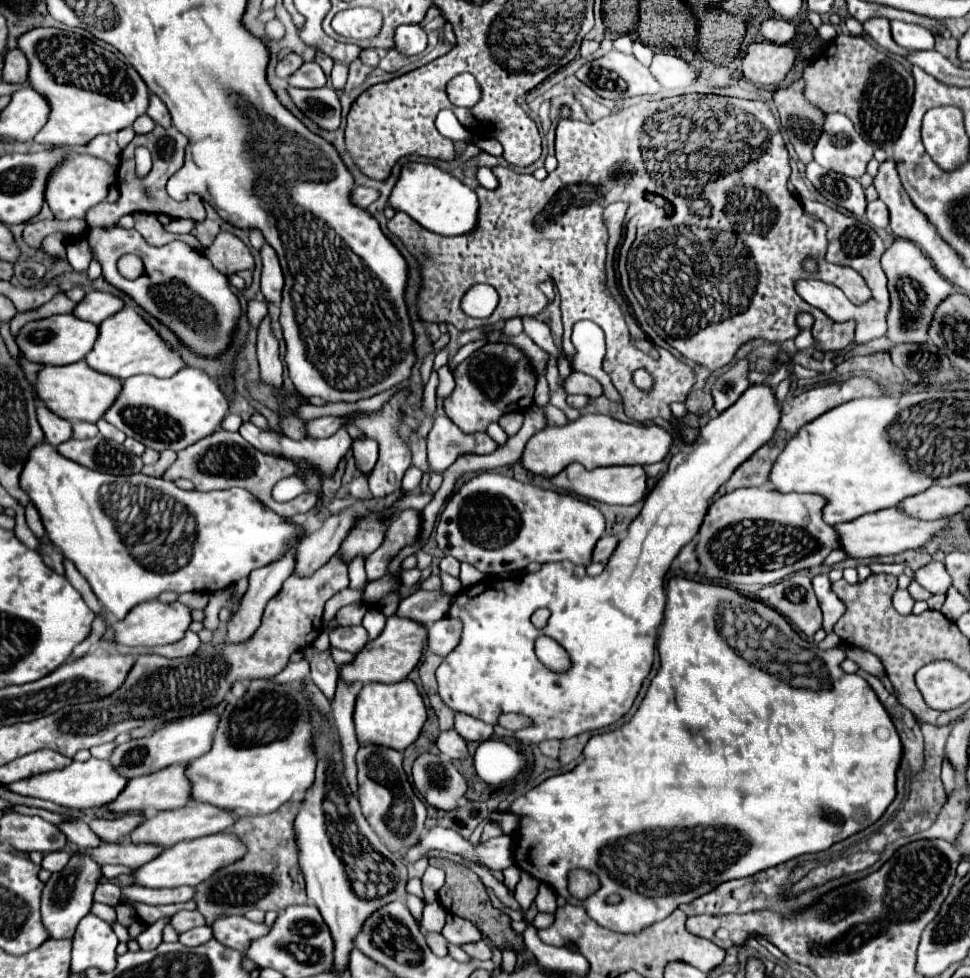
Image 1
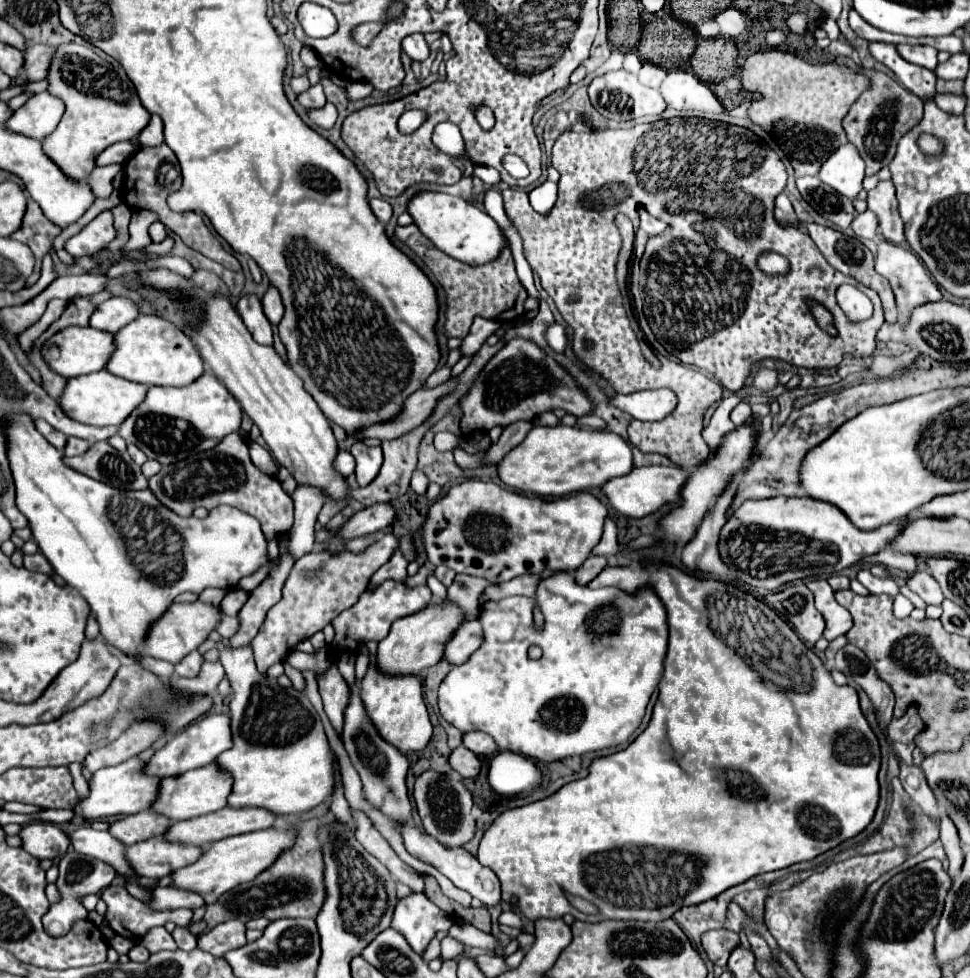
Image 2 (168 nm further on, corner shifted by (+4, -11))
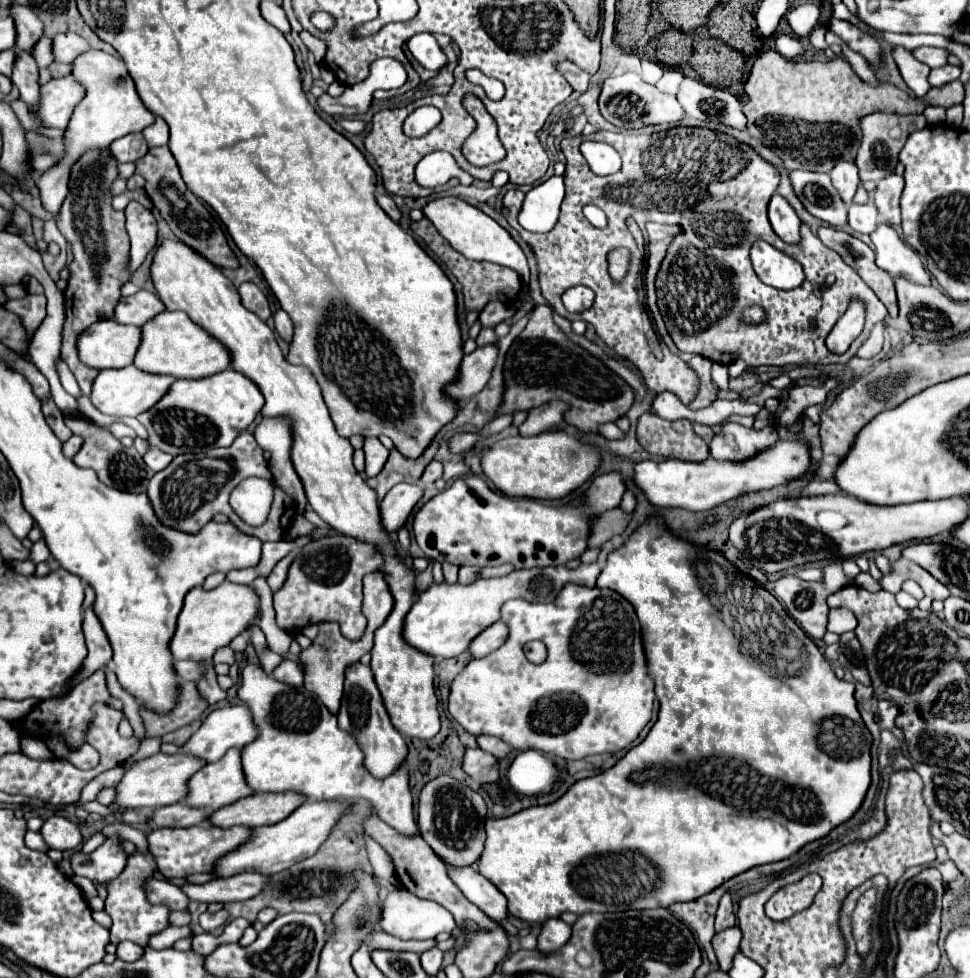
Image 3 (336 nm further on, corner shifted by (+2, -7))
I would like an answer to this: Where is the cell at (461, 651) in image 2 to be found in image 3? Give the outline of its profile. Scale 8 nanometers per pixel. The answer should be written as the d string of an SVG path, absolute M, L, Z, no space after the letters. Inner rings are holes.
M497 621L491 627L487 627L485 631L481 631L469 645L469 653L473 657L485 657L487 653L491 653L493 649L497 649L507 637L507 629L505 623Z

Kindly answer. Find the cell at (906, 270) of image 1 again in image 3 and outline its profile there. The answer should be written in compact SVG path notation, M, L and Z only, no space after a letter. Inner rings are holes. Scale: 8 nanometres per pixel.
M879 225L871 233L875 245L877 267L885 269L893 277L903 277L917 285L929 285L931 275L925 271L919 253L909 247L891 225Z

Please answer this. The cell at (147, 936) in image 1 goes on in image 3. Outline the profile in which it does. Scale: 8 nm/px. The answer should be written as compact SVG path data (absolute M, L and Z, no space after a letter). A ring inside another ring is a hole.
M123 941L117 945L117 957L123 961L137 961L145 953L145 947L133 943L133 941Z

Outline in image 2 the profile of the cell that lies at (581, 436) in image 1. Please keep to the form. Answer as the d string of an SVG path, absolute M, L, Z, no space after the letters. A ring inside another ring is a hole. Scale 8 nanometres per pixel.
M567 425L533 427L525 441L497 463L497 475L507 487L539 497L565 497L595 489L609 479L627 475L631 469L631 447L619 435L611 431L591 431Z

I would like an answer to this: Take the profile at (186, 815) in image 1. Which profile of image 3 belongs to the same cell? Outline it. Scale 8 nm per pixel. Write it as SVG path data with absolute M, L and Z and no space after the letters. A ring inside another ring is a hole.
M257 793L209 813L207 823L221 829L235 825L253 829L279 823L281 819L289 817L303 801L305 797L293 797L293 793Z

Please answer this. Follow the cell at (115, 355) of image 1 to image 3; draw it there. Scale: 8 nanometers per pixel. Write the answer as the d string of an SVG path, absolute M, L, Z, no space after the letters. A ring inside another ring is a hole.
M163 311L141 327L141 343L133 365L153 375L171 375L175 379L203 379L229 367L229 353L209 337L181 311Z

